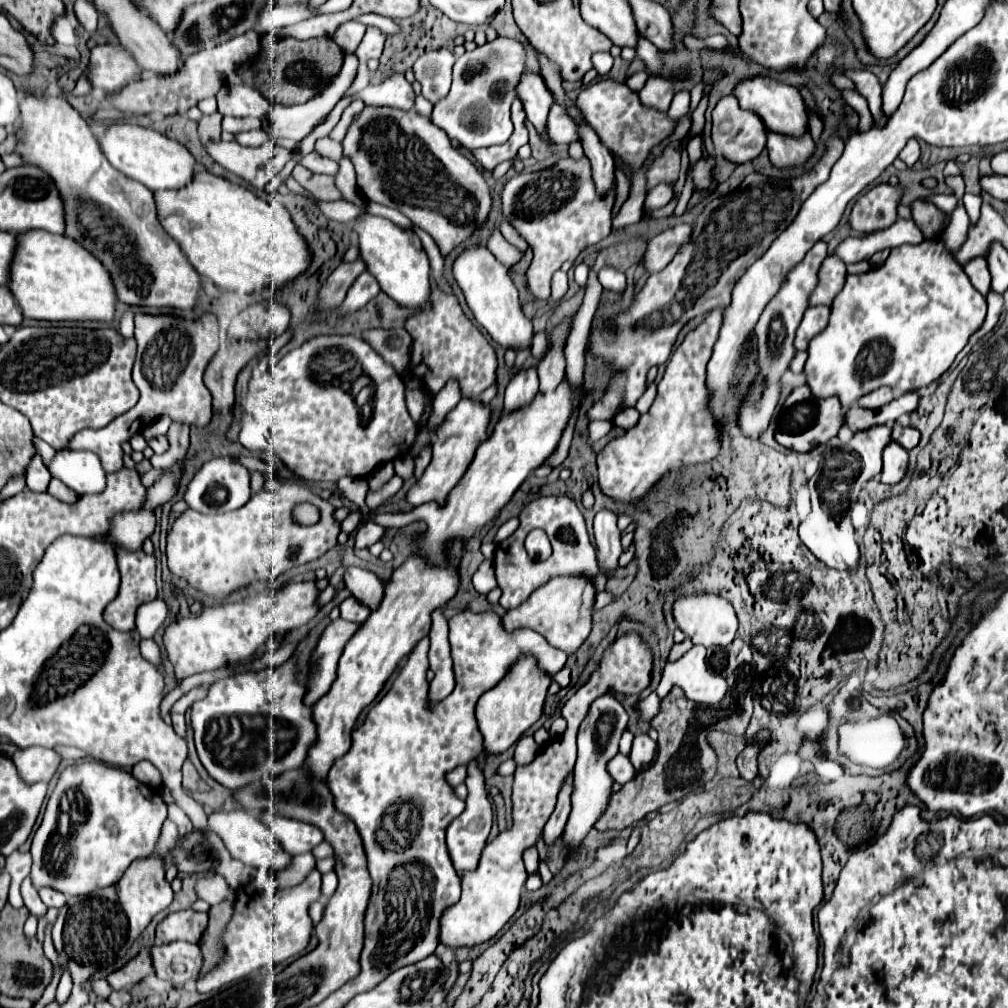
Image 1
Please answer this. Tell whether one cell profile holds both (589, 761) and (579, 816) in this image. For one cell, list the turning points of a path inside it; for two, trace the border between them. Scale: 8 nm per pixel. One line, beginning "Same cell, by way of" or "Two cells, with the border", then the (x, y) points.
Same cell, by way of (588, 789)

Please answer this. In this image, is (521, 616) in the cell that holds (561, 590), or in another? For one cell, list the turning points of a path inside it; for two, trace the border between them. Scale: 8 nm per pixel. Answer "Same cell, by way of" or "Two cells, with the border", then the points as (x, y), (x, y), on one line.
Same cell, by way of (541, 602)

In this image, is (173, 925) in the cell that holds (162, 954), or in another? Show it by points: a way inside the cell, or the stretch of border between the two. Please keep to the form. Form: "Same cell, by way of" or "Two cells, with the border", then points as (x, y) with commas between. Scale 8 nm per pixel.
Two cells, with the border (155, 944), (165, 945), (168, 943), (173, 943), (174, 941), (187, 941), (188, 943), (198, 944)

